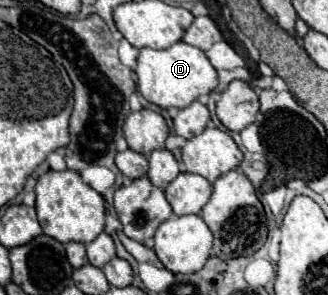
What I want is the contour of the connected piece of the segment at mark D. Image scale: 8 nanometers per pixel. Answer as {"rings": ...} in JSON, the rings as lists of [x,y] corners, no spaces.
{"rings":[[[178,41],[172,47],[162,49],[162,51],[148,49],[148,47],[140,49],[136,75],[138,75],[138,91],[150,103],[154,103],[162,109],[188,107],[192,101],[208,95],[218,85],[216,69],[212,67],[212,63],[204,55],[204,51],[200,51],[198,47],[192,47],[184,41]]]}

